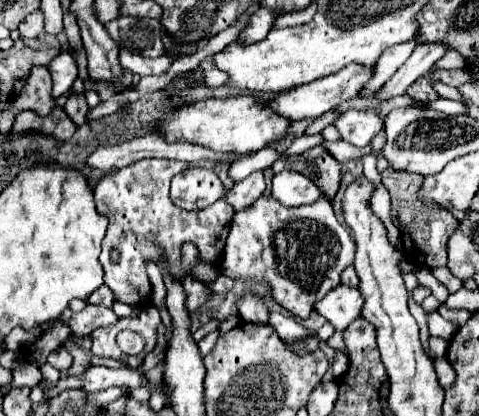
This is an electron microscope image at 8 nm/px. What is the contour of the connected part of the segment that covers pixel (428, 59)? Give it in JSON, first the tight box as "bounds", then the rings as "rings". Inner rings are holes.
{"bounds":[377,42,449,100],"rings":[[[427,42],[427,44],[419,44],[413,54],[409,56],[409,60],[395,72],[395,76],[383,86],[381,94],[377,98],[381,100],[389,100],[393,96],[401,96],[405,94],[407,86],[411,82],[415,82],[419,76],[427,74],[431,70],[431,66],[443,58],[449,52],[449,46],[445,42]]]}

